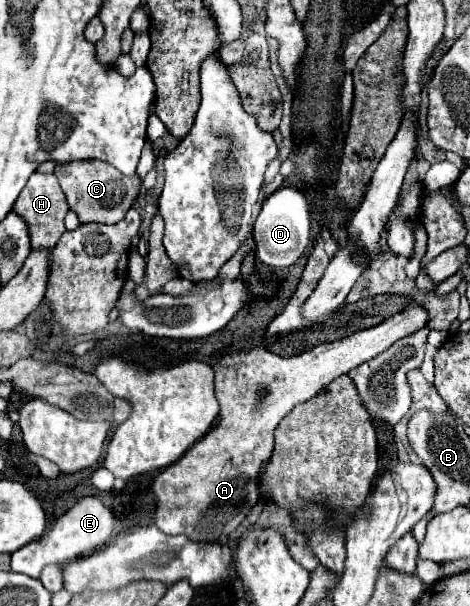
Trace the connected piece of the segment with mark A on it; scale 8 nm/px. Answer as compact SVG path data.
M407 306L399 314L383 320L381 324L359 330L347 338L319 344L309 352L303 352L299 356L281 358L271 352L267 352L263 346L257 346L249 352L231 352L223 356L213 368L215 368L215 396L221 406L217 424L201 438L197 440L177 462L167 466L153 482L153 492L157 496L157 514L155 514L155 526L165 534L185 534L193 540L203 542L217 542L221 536L231 534L247 516L249 508L259 500L255 478L261 470L261 464L269 460L273 454L273 430L275 426L297 406L321 392L327 384L331 384L335 378L349 374L349 370L357 368L359 364L379 356L387 348L391 348L397 340L425 328L429 322L429 312L425 306Z

